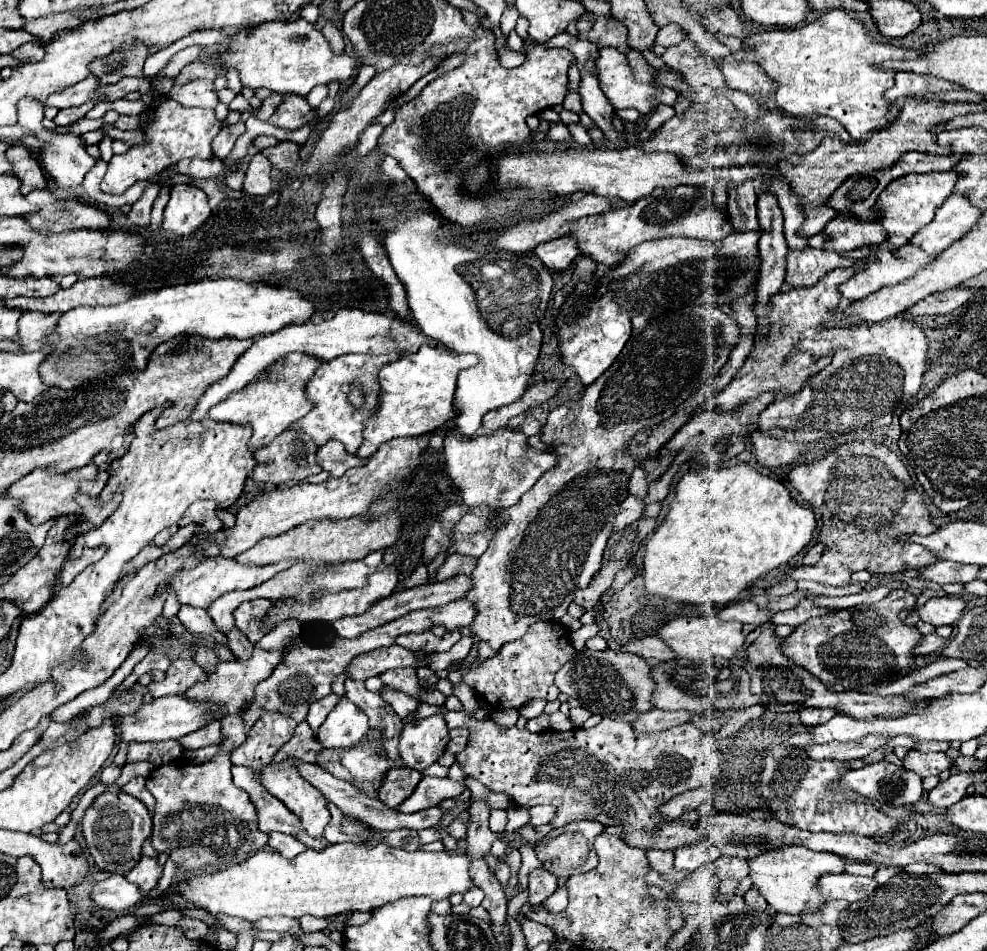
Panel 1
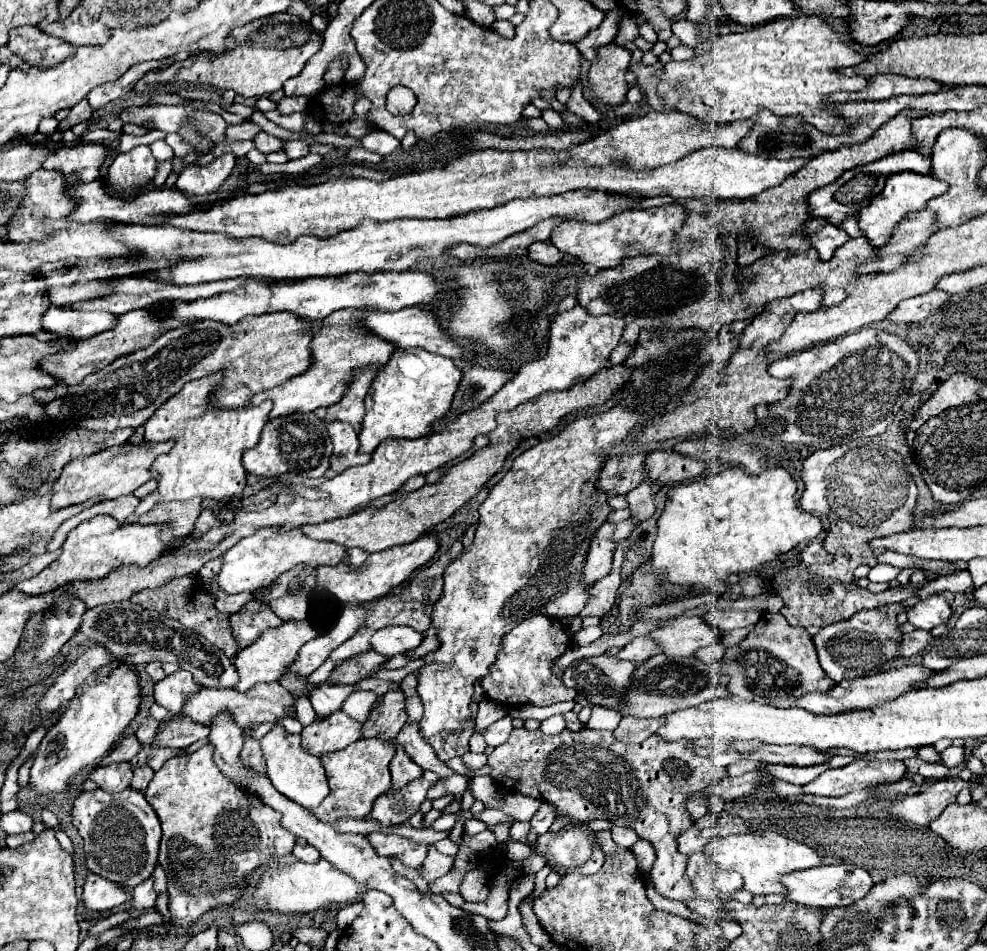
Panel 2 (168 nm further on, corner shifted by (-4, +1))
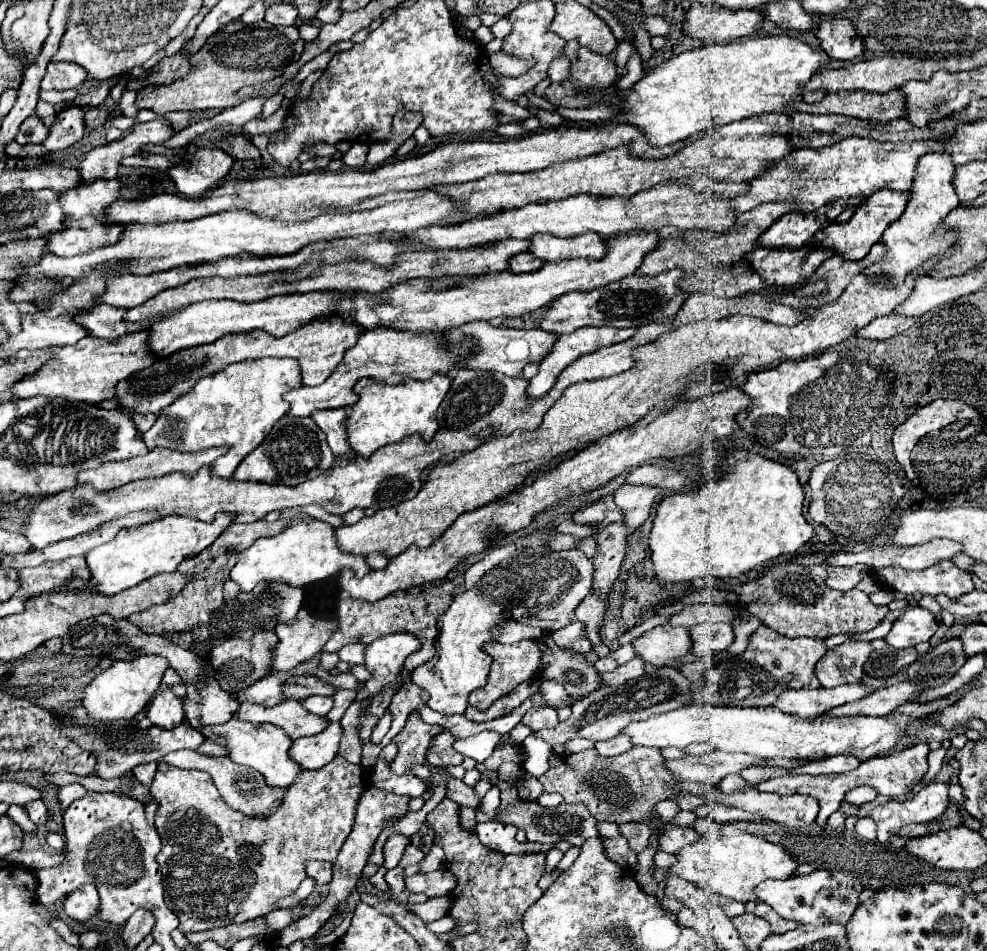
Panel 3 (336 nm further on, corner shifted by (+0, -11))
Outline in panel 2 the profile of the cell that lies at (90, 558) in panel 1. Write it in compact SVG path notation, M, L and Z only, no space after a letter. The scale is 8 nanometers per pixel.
M95 516L77 528L73 528L67 536L67 540L61 546L61 556L53 560L53 564L47 566L47 570L39 572L33 578L27 578L19 584L15 584L15 590L21 590L31 596L47 594L57 590L59 586L65 586L75 580L95 580L107 576L113 568L121 564L149 564L159 554L169 550L173 544L181 542L181 538L175 538L173 542L165 544L159 540L159 528L155 526L143 526L143 524L125 524L121 526L111 516Z

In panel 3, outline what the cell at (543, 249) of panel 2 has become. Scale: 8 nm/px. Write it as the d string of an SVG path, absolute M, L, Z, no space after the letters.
M519 252L515 256L511 256L509 260L509 270L515 274L523 274L523 272L535 272L543 266L543 260L539 260L537 256L531 256L529 252Z

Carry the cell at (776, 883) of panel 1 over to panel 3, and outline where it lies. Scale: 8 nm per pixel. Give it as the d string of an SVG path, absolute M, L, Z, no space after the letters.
M721 824L717 838L701 836L695 844L689 844L687 848L683 848L683 852L677 852L677 862L669 868L669 872L687 882L695 882L701 888L709 888L729 898L735 898L735 882L737 882L737 900L749 902L757 900L753 888L759 882L767 878L775 880L791 878L795 868L797 862L791 860L791 856L781 846L771 844L753 834L747 834L733 824Z

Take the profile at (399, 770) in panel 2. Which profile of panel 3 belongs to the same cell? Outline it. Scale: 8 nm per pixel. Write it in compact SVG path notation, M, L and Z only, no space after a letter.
M411 712L407 718L405 728L393 738L393 742L399 748L397 758L391 764L391 770L395 774L409 774L413 764L425 762L425 754L431 746L431 740L441 734L441 726L425 724L419 716L419 712Z

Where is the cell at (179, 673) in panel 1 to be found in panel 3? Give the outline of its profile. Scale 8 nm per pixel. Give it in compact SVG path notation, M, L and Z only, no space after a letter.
M163 688L151 700L151 706L147 710L147 718L153 722L153 726L175 728L175 726L183 724L183 720L185 720L183 700L179 700L169 688Z

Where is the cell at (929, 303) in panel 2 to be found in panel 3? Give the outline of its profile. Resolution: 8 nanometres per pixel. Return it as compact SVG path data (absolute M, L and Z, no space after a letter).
M889 314L889 316L883 316L883 318L875 318L871 324L861 328L853 336L861 336L861 338L869 338L869 340L889 340L895 334L901 334L907 328L911 328L915 322L917 322L917 318Z

